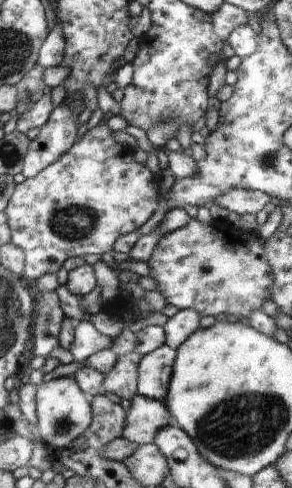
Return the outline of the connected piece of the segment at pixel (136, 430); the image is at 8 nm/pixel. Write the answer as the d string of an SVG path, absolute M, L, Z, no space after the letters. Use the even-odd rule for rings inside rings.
M138 394L126 412L127 419L121 437L135 445L154 443L157 432L174 424L167 402L146 398Z

